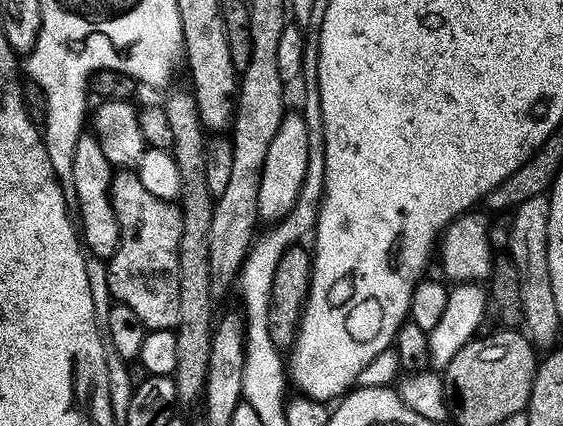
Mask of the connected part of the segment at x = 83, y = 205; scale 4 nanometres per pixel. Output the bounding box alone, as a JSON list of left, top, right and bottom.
[74,134,120,262]

